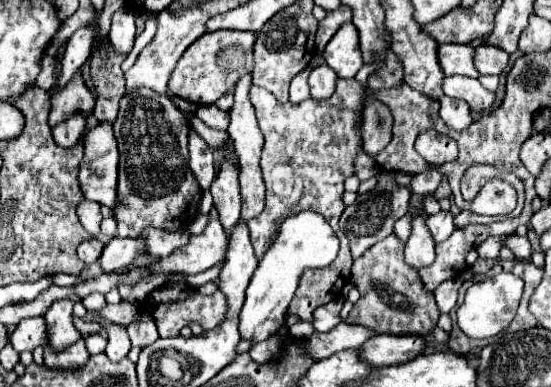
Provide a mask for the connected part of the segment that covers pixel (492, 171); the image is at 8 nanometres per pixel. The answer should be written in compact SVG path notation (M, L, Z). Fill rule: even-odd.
M481 164L481 166L471 166L471 168L463 174L460 182L460 190L461 194L463 194L463 198L465 198L467 202L471 202L471 200L479 194L479 190L481 190L491 178L501 178L501 180L509 182L509 184L517 190L517 206L515 206L515 210L513 210L511 214L507 214L507 216L519 216L519 212L523 210L523 184L521 184L513 174L501 172L501 170L493 168L493 166L483 166L483 164Z

